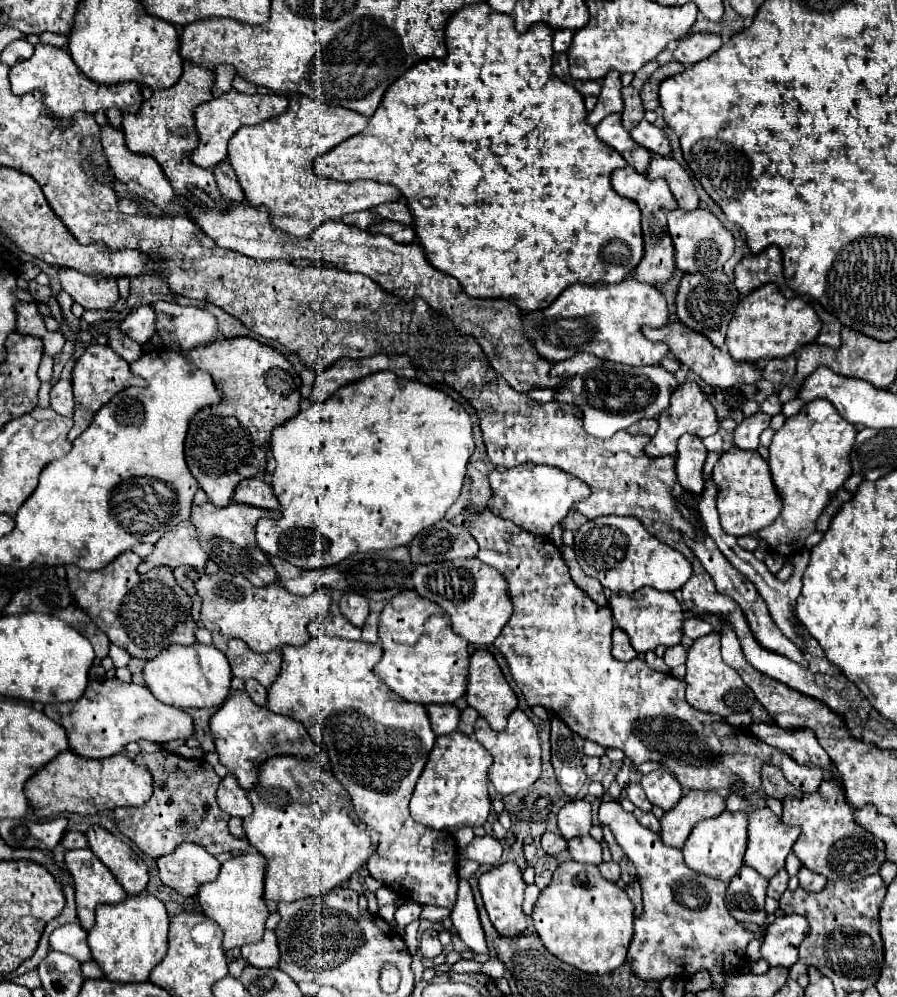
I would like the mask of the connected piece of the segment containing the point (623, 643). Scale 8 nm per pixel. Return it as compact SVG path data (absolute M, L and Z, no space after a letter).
M624 630L612 632L612 656L624 662L636 658L636 650L632 650L632 644L628 642L628 634L624 634Z

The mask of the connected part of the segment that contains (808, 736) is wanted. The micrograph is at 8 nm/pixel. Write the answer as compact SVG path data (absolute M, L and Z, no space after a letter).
M754 722L752 734L758 740L762 740L764 744L786 752L790 758L794 758L800 764L818 766L818 768L830 768L832 766L830 756L818 744L816 736L808 728L804 728L804 730L784 730L782 726L776 726L776 724Z

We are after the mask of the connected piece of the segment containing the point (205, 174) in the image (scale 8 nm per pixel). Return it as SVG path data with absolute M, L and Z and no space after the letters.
M184 62L184 72L180 80L172 88L154 90L150 100L142 102L138 114L124 114L122 128L126 136L126 146L138 154L150 154L162 166L166 178L170 180L170 184L174 186L178 194L196 202L198 198L190 192L190 188L198 188L206 192L220 210L228 210L230 202L220 194L214 174L210 170L198 168L190 160L190 152L198 146L198 140L200 140L196 124L194 124L194 110L200 104L212 100L212 92L210 92L212 78L214 78L212 70L196 66L192 62Z

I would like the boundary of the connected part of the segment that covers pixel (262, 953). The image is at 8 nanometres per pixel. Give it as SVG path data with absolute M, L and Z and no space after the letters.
M272 930L264 932L264 938L256 944L246 944L240 948L240 958L256 968L276 968L278 966L278 944Z

